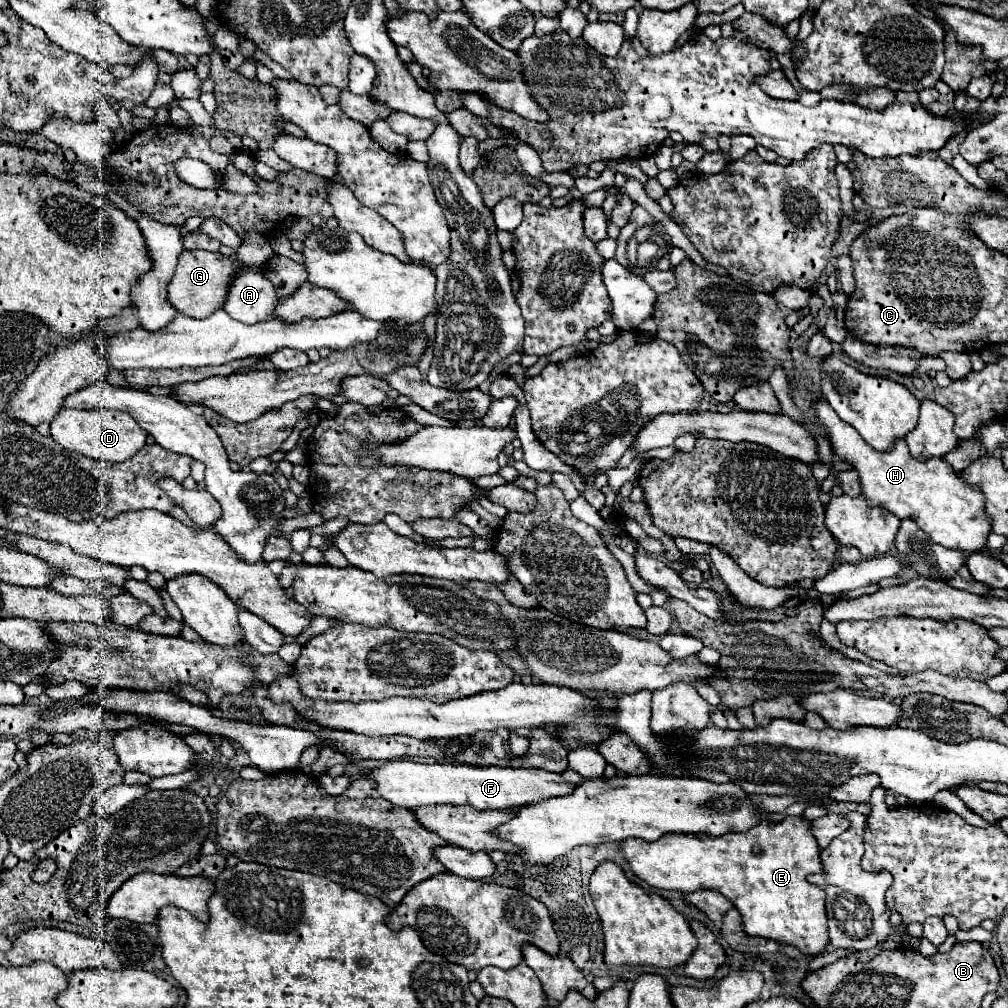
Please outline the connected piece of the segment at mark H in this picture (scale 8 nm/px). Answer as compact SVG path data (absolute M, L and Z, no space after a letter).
M816 399L812 409L830 441L832 453L850 463L852 469L860 475L862 495L866 497L868 505L884 507L900 519L914 519L932 541L948 549L974 553L986 547L986 535L992 531L992 527L984 515L984 495L976 491L976 487L962 483L958 473L952 471L944 459L914 459L908 453L904 439L898 439L890 451L876 451L834 413L826 399Z

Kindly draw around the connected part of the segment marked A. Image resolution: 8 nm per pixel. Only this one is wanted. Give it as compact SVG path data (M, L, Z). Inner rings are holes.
M242 269L232 277L222 309L232 319L250 325L272 317L272 305L276 301L276 289L262 273Z

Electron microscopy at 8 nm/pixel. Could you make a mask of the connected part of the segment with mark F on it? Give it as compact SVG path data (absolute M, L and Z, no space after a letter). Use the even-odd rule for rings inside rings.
M406 759L386 761L384 765L370 769L366 777L376 783L380 797L406 809L420 807L420 805L434 805L434 803L468 805L478 811L514 809L526 805L528 801L570 793L574 787L574 785L560 783L556 773L544 769L472 767L472 765L452 765L452 763L420 763L420 761L406 761Z

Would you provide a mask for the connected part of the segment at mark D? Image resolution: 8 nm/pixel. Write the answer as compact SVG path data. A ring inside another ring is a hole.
M62 409L50 423L50 435L64 449L94 457L100 461L126 461L146 445L148 433L132 415L114 409Z

